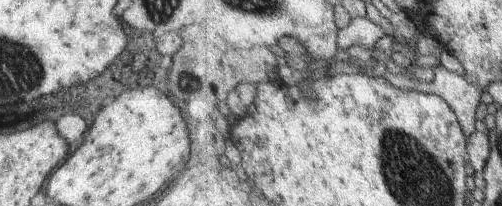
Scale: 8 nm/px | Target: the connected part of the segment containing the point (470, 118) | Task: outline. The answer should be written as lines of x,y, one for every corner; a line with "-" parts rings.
439,63
433,67
432,72
432,88
426,92
440,94
448,102
461,122
464,136
468,138
476,132
476,110
480,106
481,86

